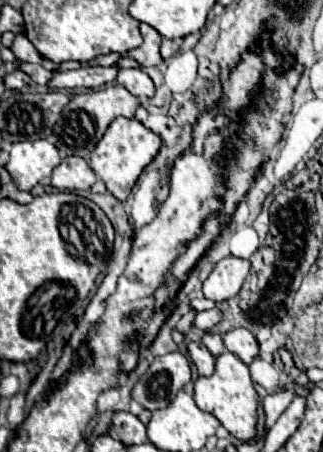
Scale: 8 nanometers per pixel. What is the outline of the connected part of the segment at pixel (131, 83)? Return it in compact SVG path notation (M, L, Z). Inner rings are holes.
M142 68L118 70L116 82L134 96L154 96L154 82L150 82L150 76Z

